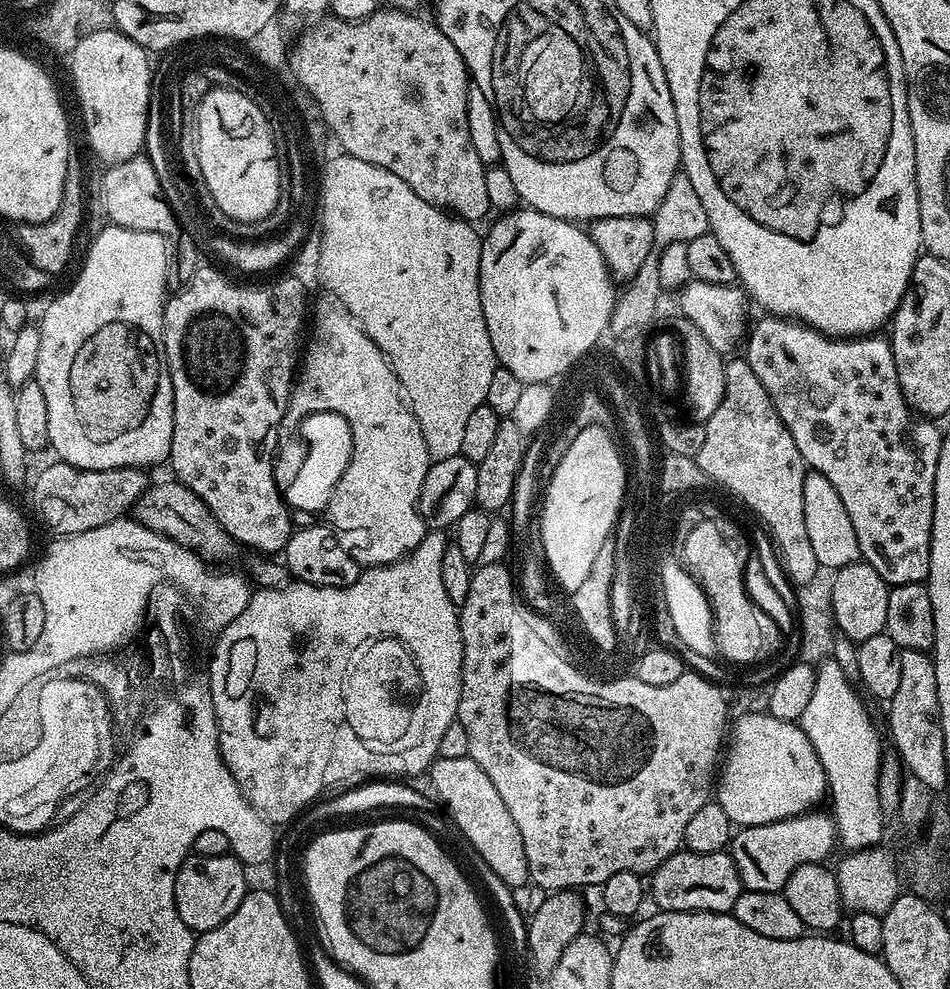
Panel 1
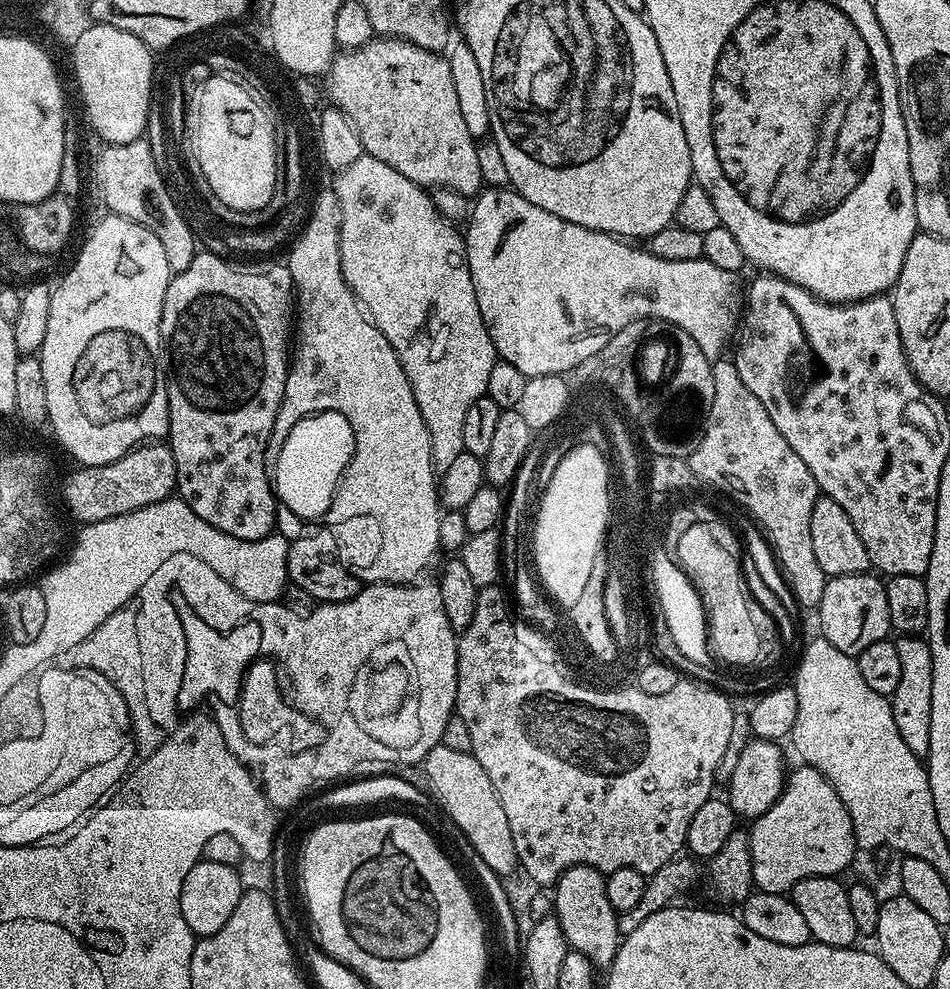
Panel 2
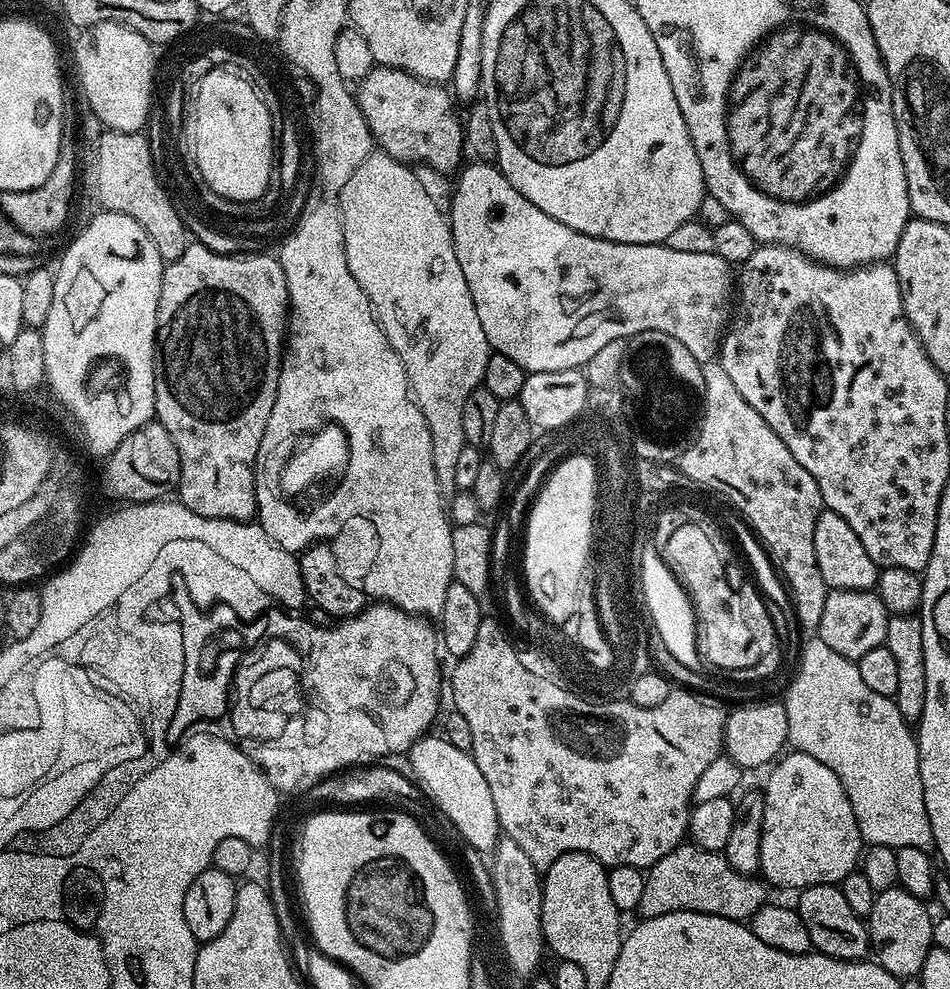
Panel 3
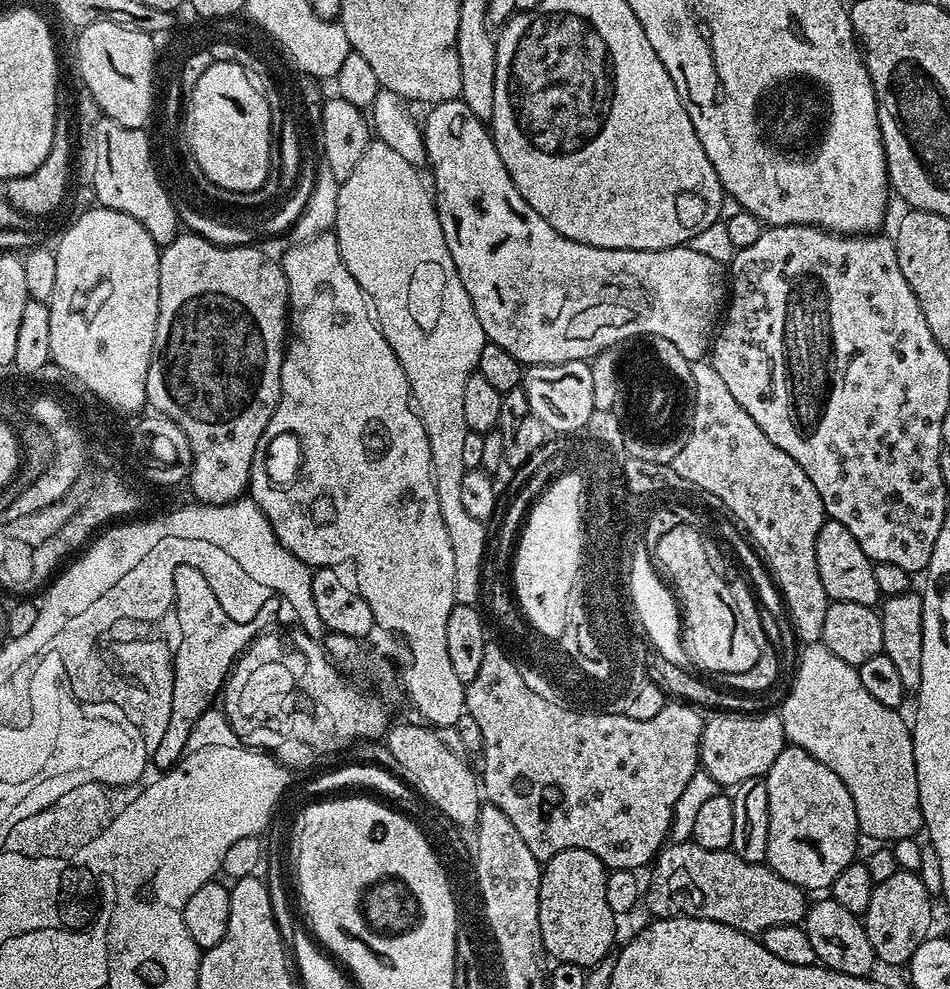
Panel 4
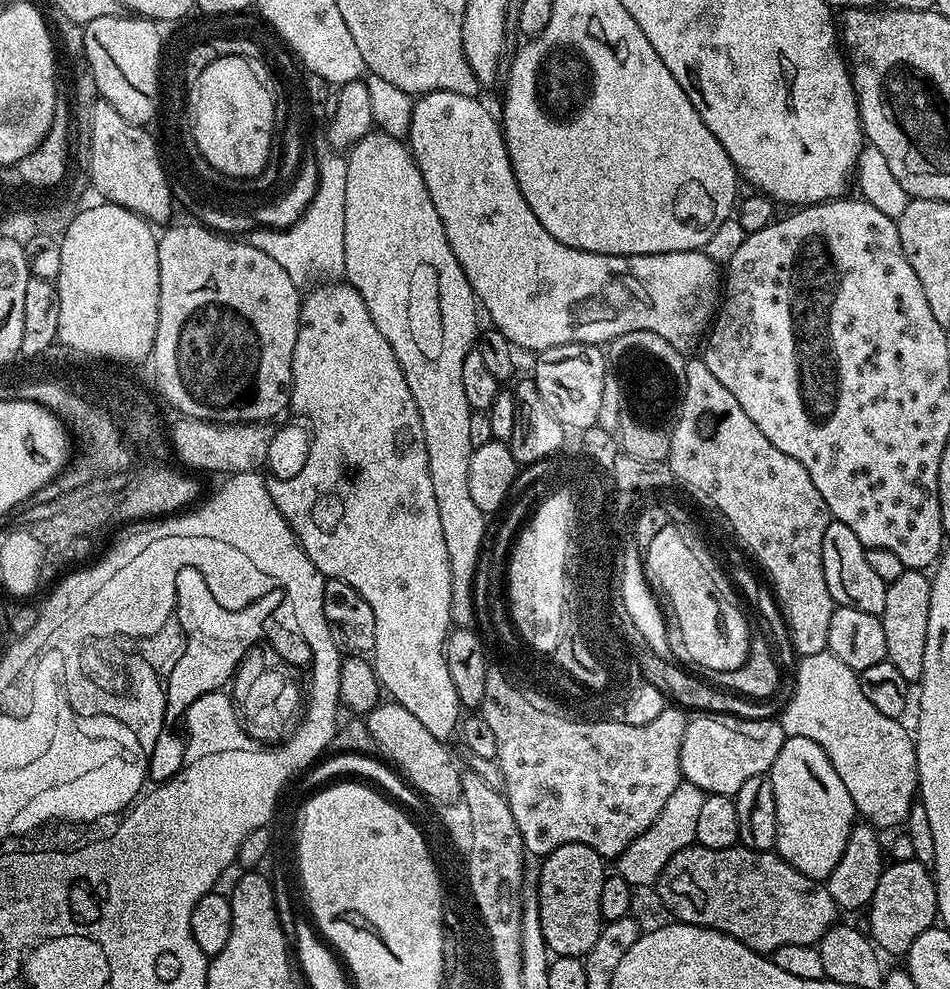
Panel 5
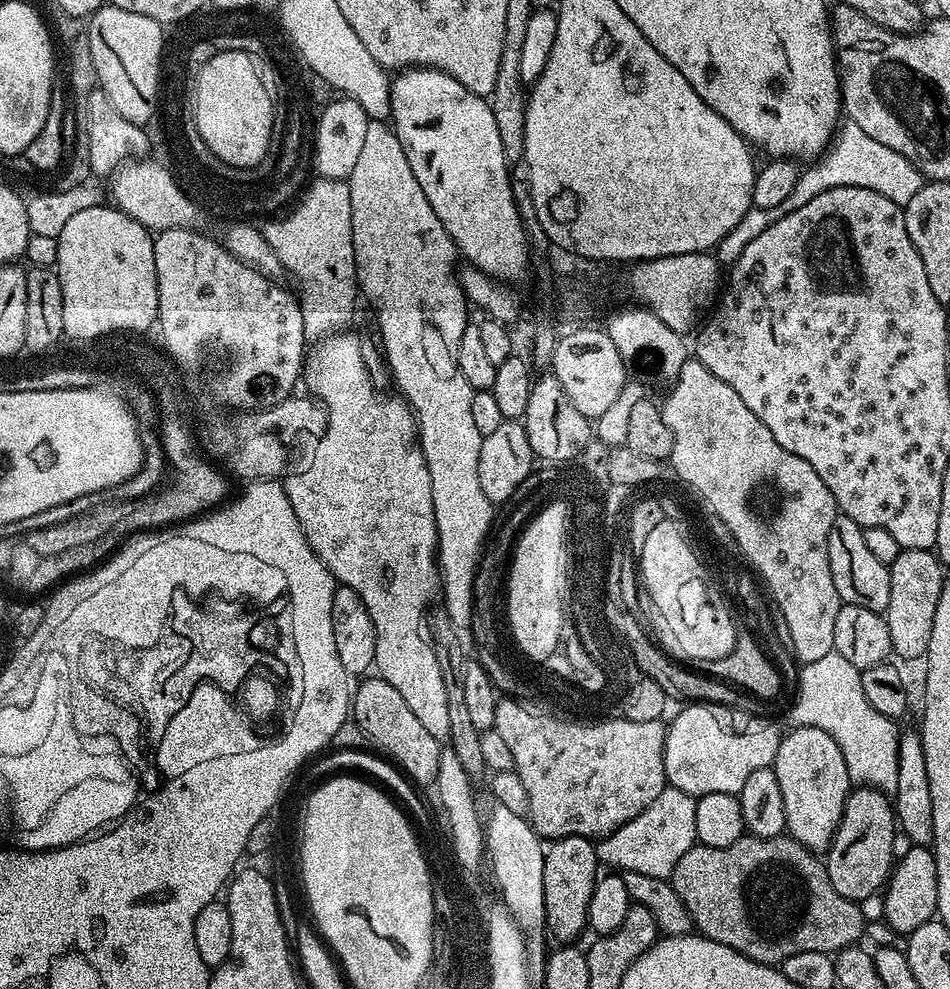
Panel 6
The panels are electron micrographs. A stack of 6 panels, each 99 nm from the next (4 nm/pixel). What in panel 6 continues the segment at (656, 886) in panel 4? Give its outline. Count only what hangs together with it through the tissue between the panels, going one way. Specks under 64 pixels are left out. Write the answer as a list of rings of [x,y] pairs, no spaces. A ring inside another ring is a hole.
[[[745,834],[741,836],[738,842],[721,848],[697,843],[695,848],[686,850],[686,854],[682,854],[682,858],[678,858],[678,866],[674,866],[670,883],[673,890],[677,892],[678,898],[682,900],[682,904],[686,906],[686,910],[689,911],[695,931],[699,935],[708,936],[714,942],[722,942],[722,946],[730,946],[734,950],[746,954],[746,958],[759,964],[778,966],[794,954],[802,954],[802,950],[818,950],[819,952],[835,954],[844,948],[859,945],[863,941],[860,940],[864,936],[864,912],[860,909],[863,907],[857,901],[842,898],[842,894],[838,894],[838,890],[834,890],[834,885],[830,882],[825,861],[787,834],[774,838],[758,838]]]

